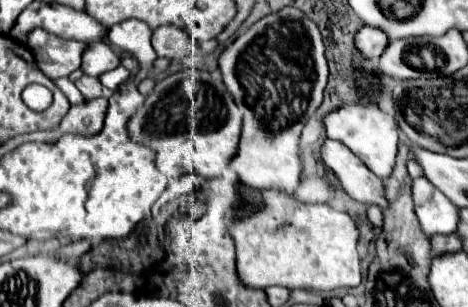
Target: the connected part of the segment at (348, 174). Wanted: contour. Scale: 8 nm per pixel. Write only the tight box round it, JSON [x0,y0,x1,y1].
[321,140,387,208]

